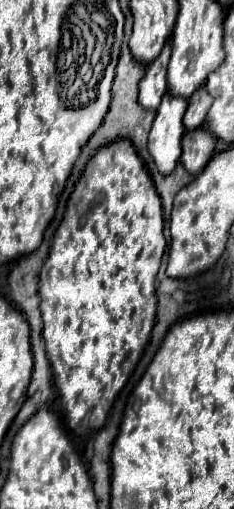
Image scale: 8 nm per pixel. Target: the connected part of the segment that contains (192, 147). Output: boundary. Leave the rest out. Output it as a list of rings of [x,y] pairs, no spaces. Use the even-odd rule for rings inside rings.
[[[203,129],[187,131],[183,135],[183,155],[181,163],[191,173],[197,175],[209,163],[215,149],[215,137]]]

